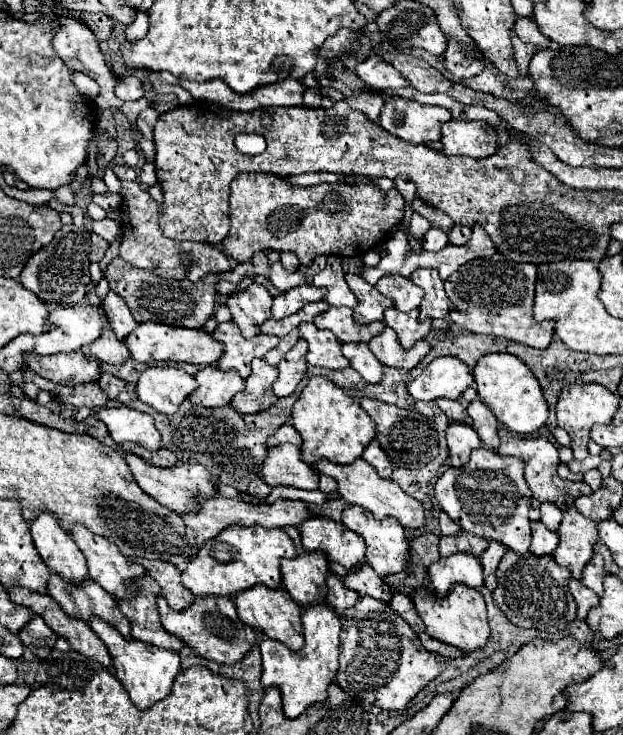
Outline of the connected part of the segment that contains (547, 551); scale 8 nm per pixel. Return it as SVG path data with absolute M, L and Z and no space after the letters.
M534 521L532 523L532 545L530 545L530 553L536 555L536 557L552 555L556 547L558 547L558 535L554 531L548 531L540 521Z

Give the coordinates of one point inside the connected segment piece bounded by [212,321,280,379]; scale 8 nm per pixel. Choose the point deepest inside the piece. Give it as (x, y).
(238, 351)

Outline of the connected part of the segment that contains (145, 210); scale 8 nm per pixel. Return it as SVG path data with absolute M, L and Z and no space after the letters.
M122 181L122 245L120 257L140 269L150 269L152 273L166 279L190 279L200 281L208 273L224 273L230 269L230 259L210 243L196 241L174 241L160 233L158 227L158 207L148 191L140 189L138 181Z

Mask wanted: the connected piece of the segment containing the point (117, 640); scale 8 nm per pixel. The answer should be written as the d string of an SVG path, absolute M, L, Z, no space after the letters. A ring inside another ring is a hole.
M92 617L90 627L94 629L94 633L104 641L104 645L108 647L110 655L112 655L112 665L114 665L114 675L118 677L118 681L124 685L124 689L130 695L130 701L138 707L138 709L148 709L150 705L158 703L160 699L164 699L166 695L170 695L174 677L180 673L180 655L172 653L172 651L164 651L160 647L152 647L146 645L142 641L136 639L124 639L118 635L118 631L114 627L110 627L108 623L100 621L98 617Z

